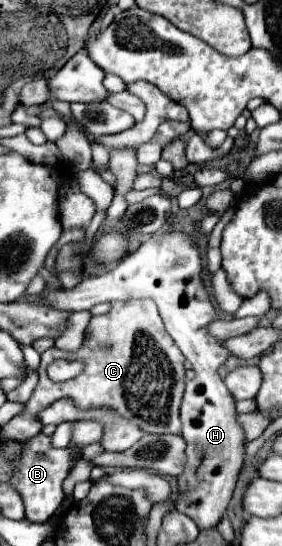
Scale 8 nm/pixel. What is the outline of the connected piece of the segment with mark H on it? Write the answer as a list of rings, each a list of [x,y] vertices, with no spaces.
[[[173,229],[145,239],[113,269],[83,279],[73,289],[37,295],[37,301],[31,303],[67,311],[85,311],[97,303],[115,299],[125,301],[149,297],[157,303],[167,333],[173,337],[175,345],[183,351],[197,373],[195,379],[187,381],[185,397],[181,403],[181,435],[187,441],[187,461],[183,465],[183,473],[175,477],[179,485],[175,509],[189,515],[199,529],[211,529],[225,515],[239,471],[243,467],[245,447],[249,441],[245,439],[245,431],[237,421],[237,401],[217,373],[217,369],[229,359],[229,353],[221,339],[207,333],[207,325],[217,321],[217,309],[213,307],[209,293],[201,281],[201,271],[201,253],[195,239],[187,231]]]

